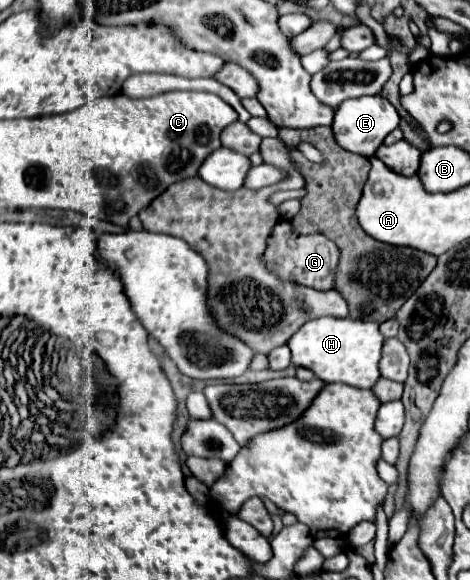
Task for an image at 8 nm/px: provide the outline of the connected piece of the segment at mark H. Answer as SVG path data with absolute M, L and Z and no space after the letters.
M321 317L305 323L293 337L287 341L293 365L307 367L325 383L347 383L361 389L371 389L379 373L381 347L385 337L379 333L379 323L375 321L357 321L357 319L337 319L337 317Z

